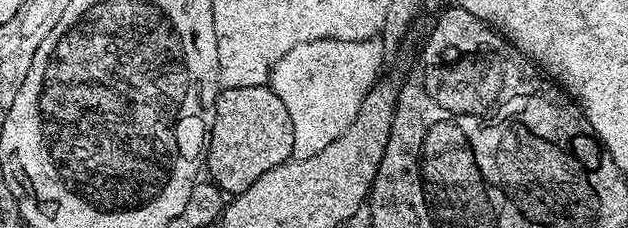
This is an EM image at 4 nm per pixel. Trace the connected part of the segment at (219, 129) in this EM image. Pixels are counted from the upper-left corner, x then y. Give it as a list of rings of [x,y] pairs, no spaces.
[[[268,85],[258,87],[221,88],[216,94],[216,114],[212,124],[212,133],[208,137],[206,150],[206,173],[211,182],[228,195],[246,191],[254,179],[266,175],[274,167],[292,157],[294,147],[294,123],[290,123],[290,111],[286,111],[286,103],[278,99],[278,95]]]

